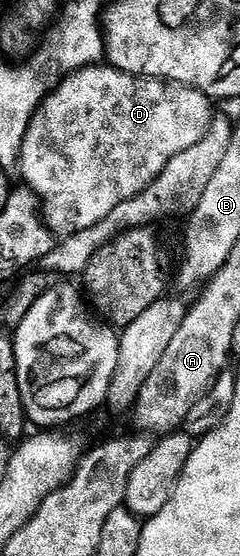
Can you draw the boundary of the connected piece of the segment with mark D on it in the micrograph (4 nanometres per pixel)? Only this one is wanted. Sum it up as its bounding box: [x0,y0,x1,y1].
[19,65,215,237]

